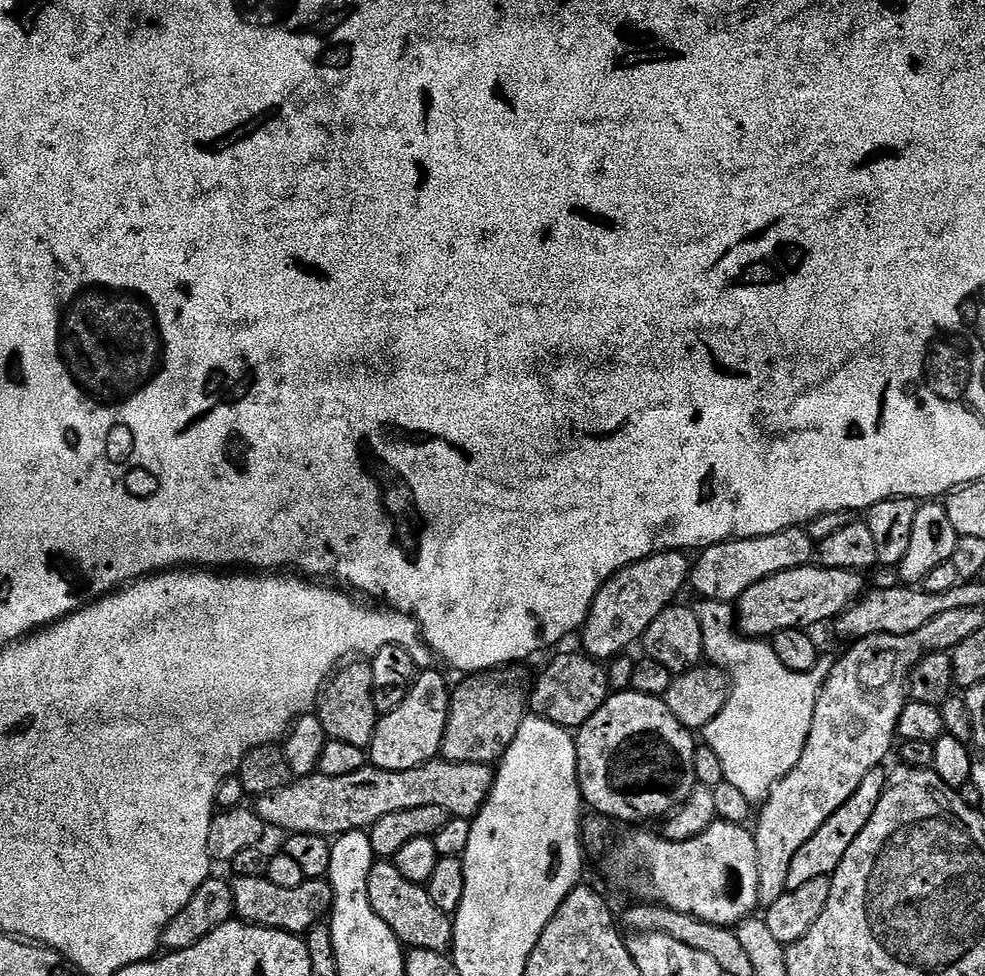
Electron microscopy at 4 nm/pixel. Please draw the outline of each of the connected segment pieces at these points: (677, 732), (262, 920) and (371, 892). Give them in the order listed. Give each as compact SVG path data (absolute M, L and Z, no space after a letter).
M616 690L609 695L608 700L590 719L575 733L576 753L578 754L578 782L580 783L580 795L584 803L593 813L599 814L609 821L615 820L652 820L655 816L667 817L684 805L690 798L690 794L697 788L696 775L694 774L694 754L698 747L698 740L694 737L693 729L682 726L674 714L670 714L670 706L667 699L631 690Z
M263 875L240 876L231 881L232 897L236 907L235 915L239 919L257 924L263 928L280 928L284 932L307 934L314 925L321 923L331 913L332 885L327 879L305 880L302 886L294 886L294 890L286 890L282 886L274 886Z
M377 862L373 864L368 879L368 897L370 906L392 933L400 939L401 945L409 949L421 948L447 953L452 947L453 917L447 912L438 910L434 902L430 902L427 887L410 882L398 874L395 863Z

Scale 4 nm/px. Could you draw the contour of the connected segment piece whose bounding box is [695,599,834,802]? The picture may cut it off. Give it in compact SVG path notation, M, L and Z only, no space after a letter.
M706 599L699 603L695 610L702 626L707 663L724 669L730 681L726 706L702 730L702 740L704 736L703 743L718 754L724 783L734 786L737 797L741 801L763 802L775 784L794 770L798 758L802 758L820 687L826 682L834 660L824 654L813 672L791 672L778 662L771 643L740 635L731 603Z

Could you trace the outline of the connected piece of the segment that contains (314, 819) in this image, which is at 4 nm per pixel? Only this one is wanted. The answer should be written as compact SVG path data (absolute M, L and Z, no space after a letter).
M437 758L418 766L414 770L382 770L366 766L343 778L330 778L313 774L293 779L282 790L271 792L255 801L254 811L269 829L281 828L284 834L318 834L335 838L347 832L371 829L378 818L386 814L398 814L398 810L418 810L418 806L442 806L452 818L475 818L481 806L488 801L492 789L494 772L486 764L459 764L453 760Z

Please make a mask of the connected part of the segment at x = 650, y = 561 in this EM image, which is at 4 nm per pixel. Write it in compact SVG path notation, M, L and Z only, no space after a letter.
M680 550L675 552L656 552L645 560L634 562L630 566L623 568L621 572L613 574L604 583L602 590L598 590L598 594L588 611L588 616L584 619L584 627L582 629L582 635L584 635L583 651L591 656L593 660L607 662L627 653L629 651L628 647L635 640L636 643L643 641L644 632L650 626L650 622L654 622L654 618L658 618L658 614L662 614L662 610L669 607L679 597L676 595L683 588L686 588L689 583L690 560L687 560L684 556L687 555Z

